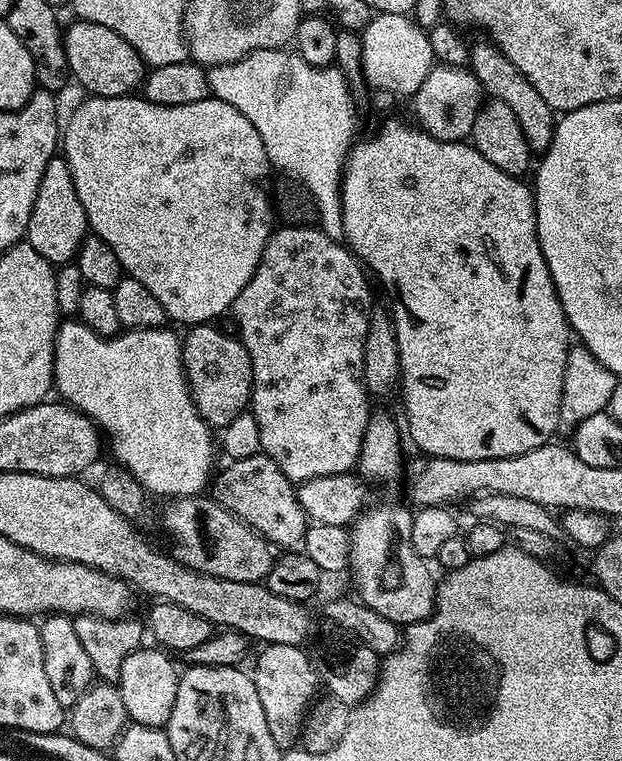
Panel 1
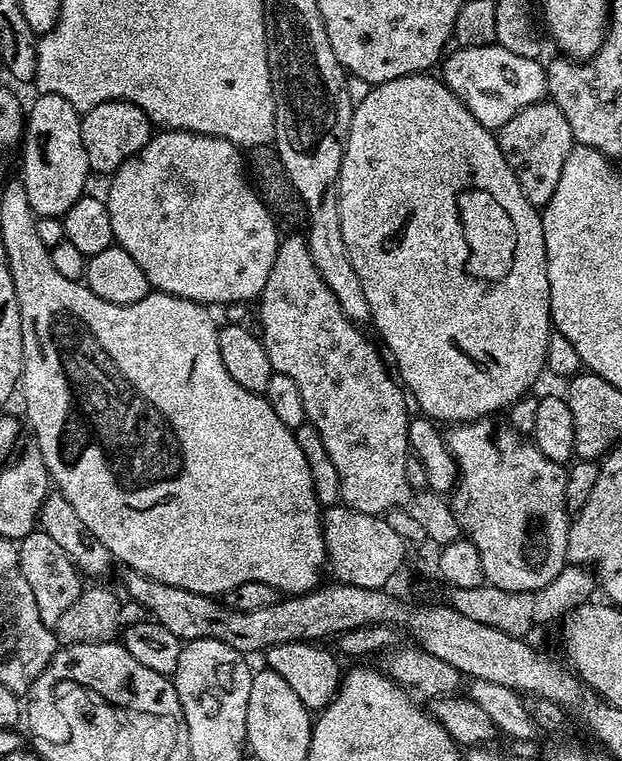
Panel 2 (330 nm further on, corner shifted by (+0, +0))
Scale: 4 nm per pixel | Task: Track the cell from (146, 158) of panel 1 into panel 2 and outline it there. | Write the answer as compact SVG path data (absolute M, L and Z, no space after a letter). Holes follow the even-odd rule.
M160 130L145 148L111 173L106 203L112 238L142 266L149 289L205 306L227 306L259 297L266 278L270 278L270 266L274 266L282 236L276 233L277 221L245 175L246 160L240 152L226 138Z

